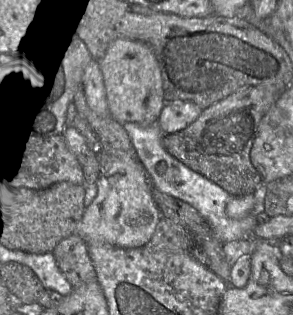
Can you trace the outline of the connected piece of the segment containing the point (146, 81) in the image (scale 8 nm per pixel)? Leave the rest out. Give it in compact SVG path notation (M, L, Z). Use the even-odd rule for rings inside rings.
M119 38L107 48L99 61L107 103L112 118L124 124L134 122L148 125L157 121L164 100L162 76L152 48L142 41Z

